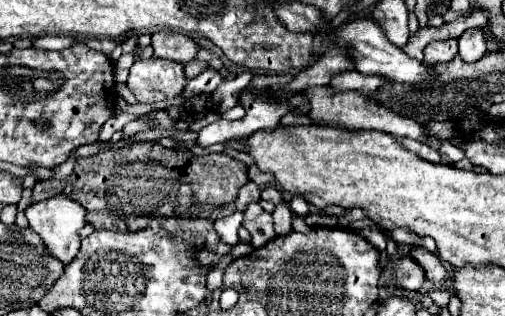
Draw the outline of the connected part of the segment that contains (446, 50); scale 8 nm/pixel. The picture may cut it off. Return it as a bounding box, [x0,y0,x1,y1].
[424,39,458,65]

